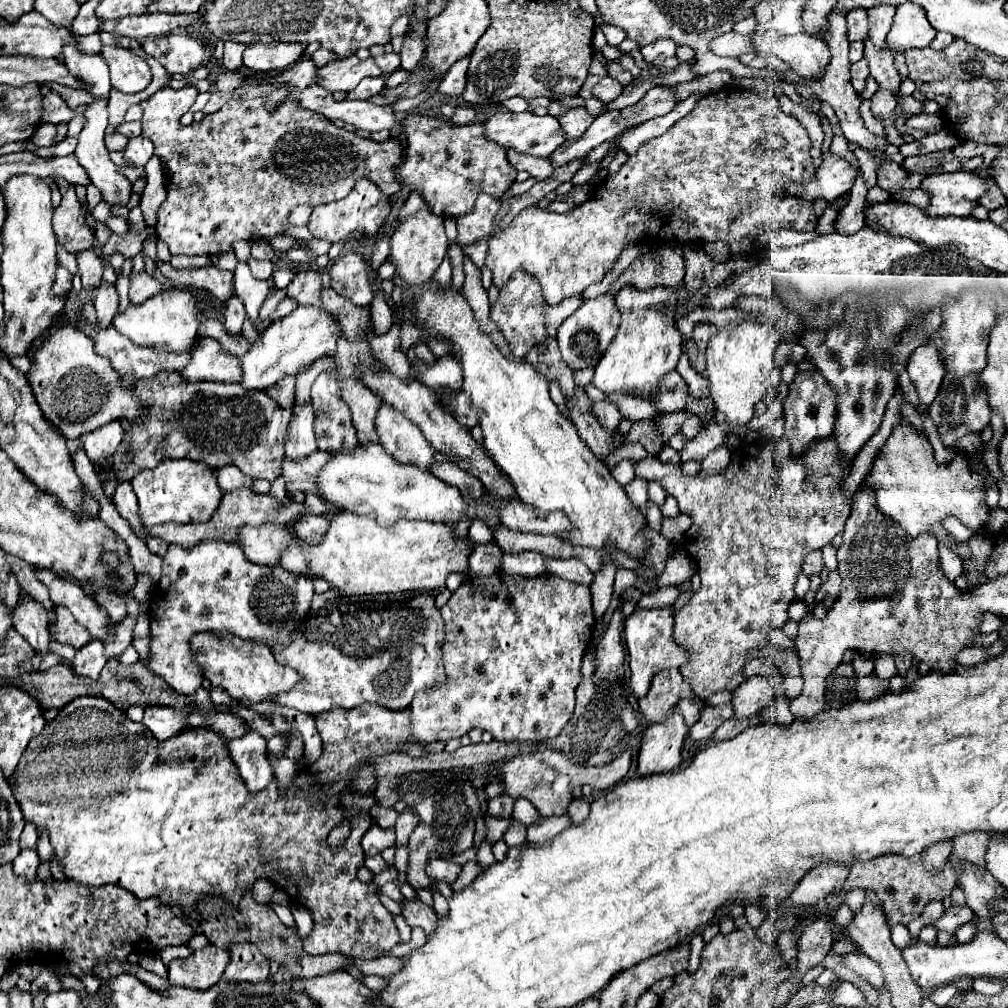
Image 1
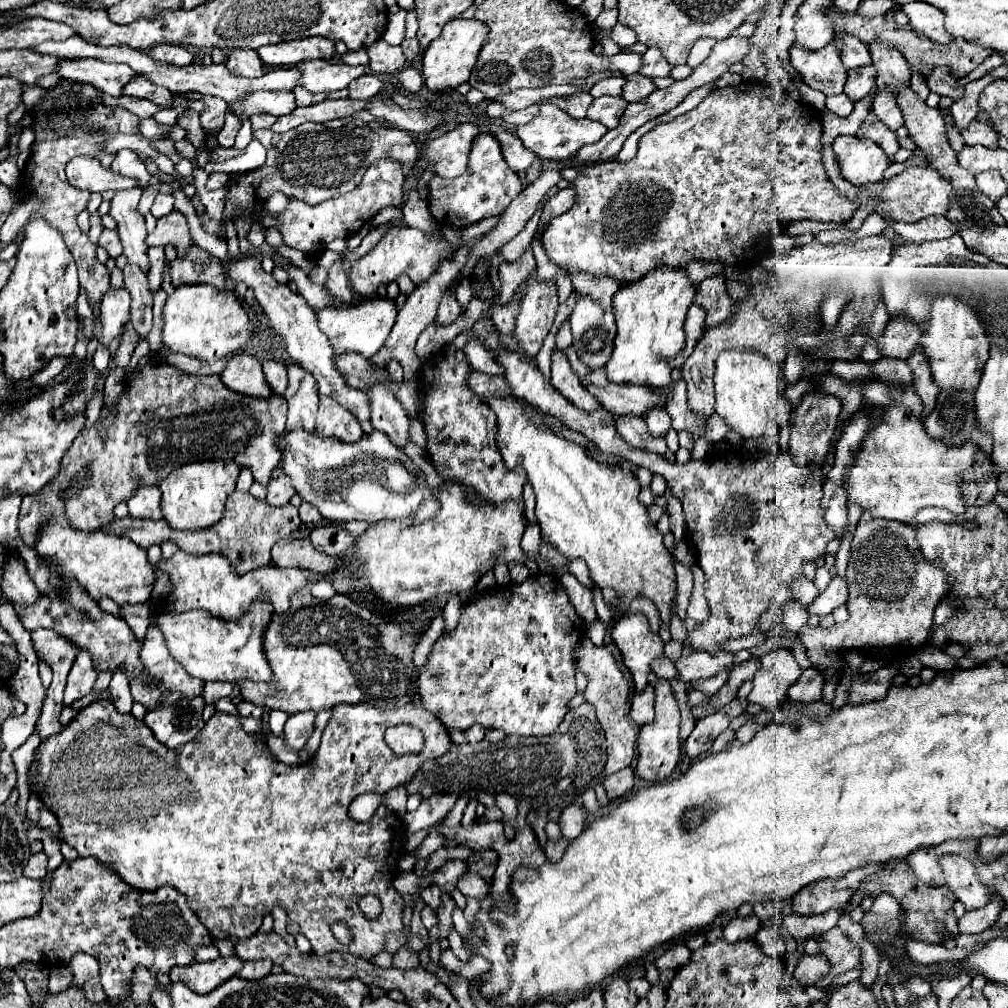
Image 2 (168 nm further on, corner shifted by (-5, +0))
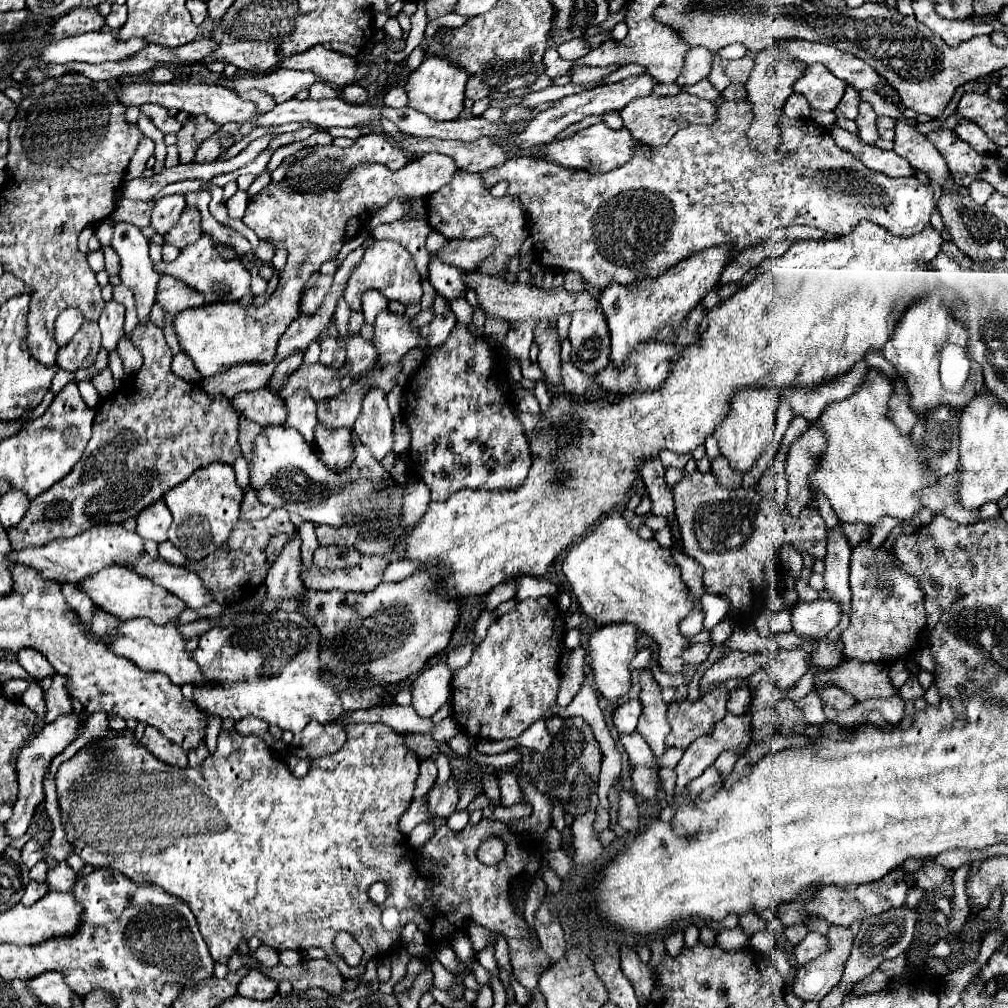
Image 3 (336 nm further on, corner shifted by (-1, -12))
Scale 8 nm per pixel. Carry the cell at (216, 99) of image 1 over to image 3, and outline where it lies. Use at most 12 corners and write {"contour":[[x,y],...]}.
{"contour":[[189,117],[177,133],[181,163],[191,163],[197,143],[195,121]]}

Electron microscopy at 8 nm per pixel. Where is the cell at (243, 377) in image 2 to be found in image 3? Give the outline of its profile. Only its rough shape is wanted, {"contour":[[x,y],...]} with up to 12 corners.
{"contour":[[267,387],[231,401],[263,427],[285,423],[285,401]]}

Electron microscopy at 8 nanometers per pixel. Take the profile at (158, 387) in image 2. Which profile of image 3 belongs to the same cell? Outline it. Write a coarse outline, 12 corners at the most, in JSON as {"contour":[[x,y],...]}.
{"contour":[[141,371],[97,407],[73,471],[7,529],[15,551],[123,523],[241,455],[225,395]]}

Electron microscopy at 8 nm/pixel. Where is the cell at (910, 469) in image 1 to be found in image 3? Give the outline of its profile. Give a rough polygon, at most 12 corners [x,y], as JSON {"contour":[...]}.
{"contour":[[877,369],[817,425],[809,487],[843,523],[911,519],[937,477]]}

